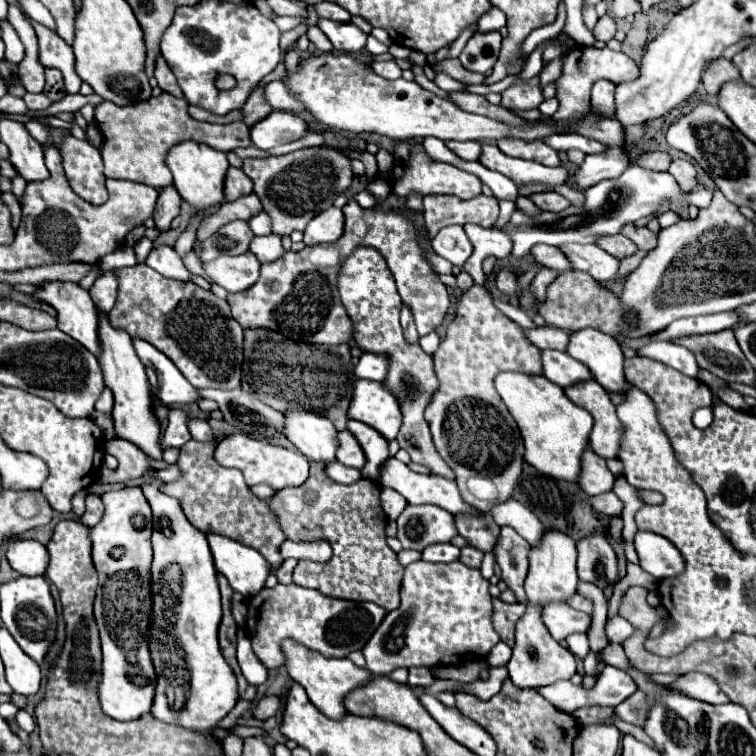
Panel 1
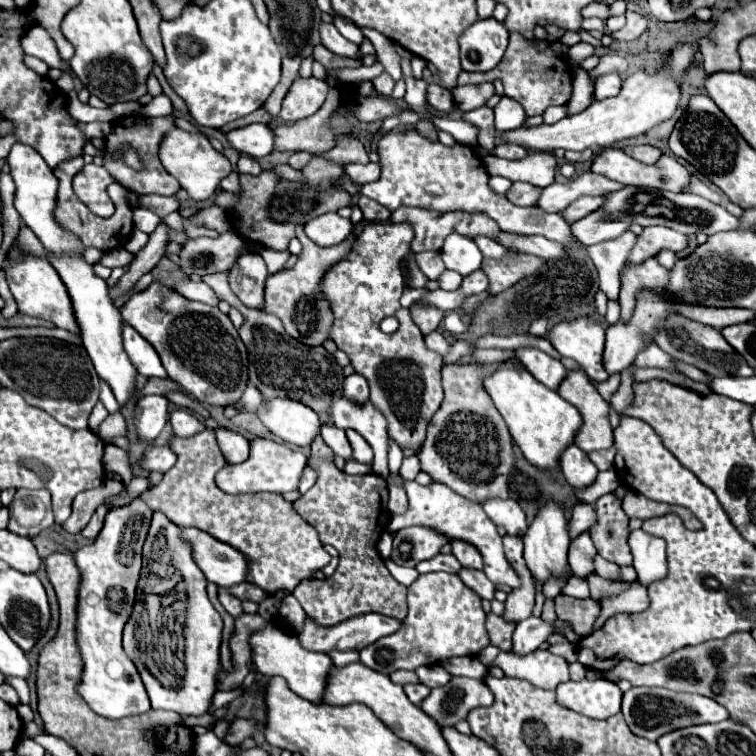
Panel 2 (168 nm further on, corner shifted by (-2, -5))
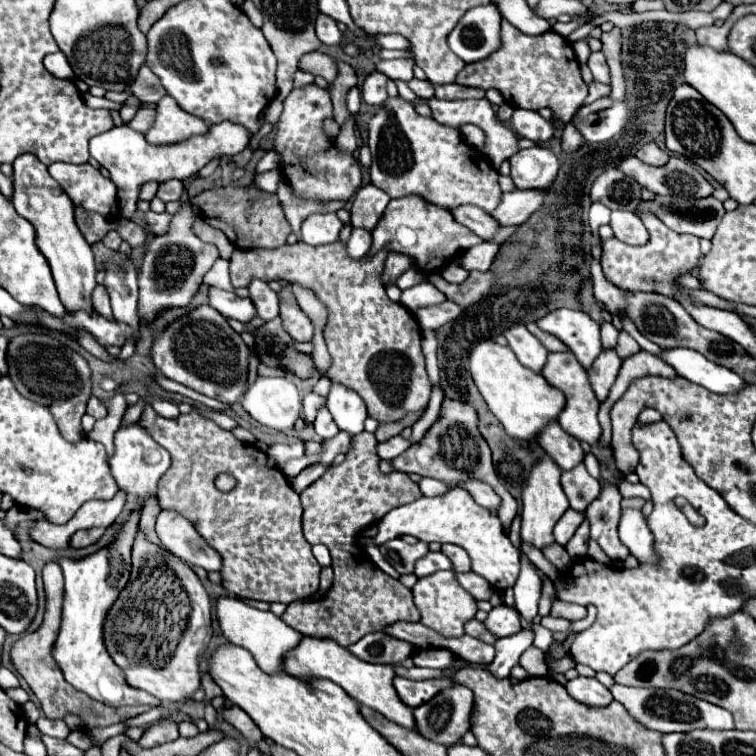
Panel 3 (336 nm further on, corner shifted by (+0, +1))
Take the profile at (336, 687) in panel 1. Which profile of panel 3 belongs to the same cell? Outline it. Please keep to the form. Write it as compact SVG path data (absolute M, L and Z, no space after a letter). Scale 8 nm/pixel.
M220 597L218 605L216 605L216 615L218 615L218 623L220 623L220 629L222 629L222 635L230 643L234 643L234 645L244 647L246 651L250 651L252 657L256 659L256 663L260 665L260 669L266 671L266 673L280 671L282 669L282 653L286 653L292 647L296 647L298 641L302 639L302 635L298 631L294 631L292 627L288 627L274 613L254 609L254 607L246 605L240 599Z

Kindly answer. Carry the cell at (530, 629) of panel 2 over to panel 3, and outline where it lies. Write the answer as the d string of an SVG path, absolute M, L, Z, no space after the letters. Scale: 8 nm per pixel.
M522 629L520 633L512 635L512 637L504 637L496 641L496 659L486 667L486 671L490 671L494 677L504 679L510 677L510 669L514 665L518 665L520 655L532 645L534 641L534 633Z

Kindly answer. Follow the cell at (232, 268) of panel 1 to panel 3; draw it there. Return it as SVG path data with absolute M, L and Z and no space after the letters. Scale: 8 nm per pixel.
M254 279L248 289L250 289L250 299L254 301L258 315L266 321L274 319L278 315L278 295L268 287L268 283Z

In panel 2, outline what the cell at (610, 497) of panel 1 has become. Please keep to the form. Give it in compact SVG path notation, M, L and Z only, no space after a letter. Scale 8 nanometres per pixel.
M578 503L572 511L572 521L570 521L570 537L578 537L580 533L588 531L592 525L596 525L596 509L590 503Z

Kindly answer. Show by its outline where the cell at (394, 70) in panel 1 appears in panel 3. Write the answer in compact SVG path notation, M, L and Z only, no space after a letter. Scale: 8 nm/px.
M374 71L366 77L364 85L362 85L362 101L368 105L382 105L386 101L386 81L388 77Z

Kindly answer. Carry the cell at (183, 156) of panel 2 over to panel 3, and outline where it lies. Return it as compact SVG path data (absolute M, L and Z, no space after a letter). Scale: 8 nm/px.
M164 95L156 105L156 119L146 131L146 141L152 145L170 145L192 135L204 135L206 131L208 125L200 117L184 113L170 95Z

